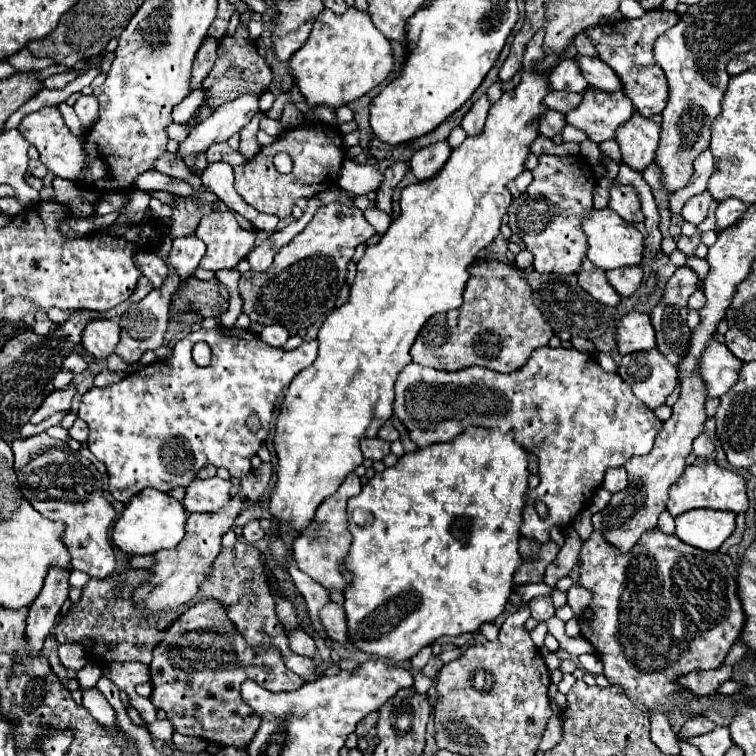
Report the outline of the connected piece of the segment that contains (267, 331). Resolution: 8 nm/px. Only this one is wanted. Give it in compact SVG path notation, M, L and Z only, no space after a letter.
M265 326L261 332L259 332L259 338L263 338L263 342L267 342L269 346L283 346L289 338L289 332L283 328L283 326Z

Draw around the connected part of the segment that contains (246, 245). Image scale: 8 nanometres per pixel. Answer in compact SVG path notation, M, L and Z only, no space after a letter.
M233 212L209 214L201 220L195 232L207 246L203 256L203 270L217 272L221 268L235 268L255 246L255 230L243 230Z

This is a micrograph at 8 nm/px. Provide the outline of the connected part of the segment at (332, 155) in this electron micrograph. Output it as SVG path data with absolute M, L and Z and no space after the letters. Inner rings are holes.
M305 124L295 130L289 130L283 136L277 136L277 140L271 146L261 148L259 154L247 164L235 166L235 188L245 198L245 202L249 202L255 210L273 214L277 218L287 218L291 216L291 208L295 200L315 196L337 180L341 162L343 162L343 150L341 150L341 138L337 130L325 128L321 124ZM277 152L287 152L291 156L293 160L291 174L279 174L275 170L273 156Z

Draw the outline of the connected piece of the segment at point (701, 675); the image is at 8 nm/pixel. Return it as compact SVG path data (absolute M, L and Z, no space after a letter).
M719 666L715 670L705 670L705 672L691 672L683 678L679 678L679 686L685 692L693 692L693 694L713 694L717 692L717 688L727 682L733 676L733 668L731 666Z

